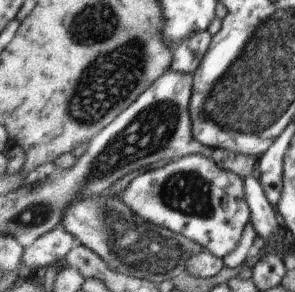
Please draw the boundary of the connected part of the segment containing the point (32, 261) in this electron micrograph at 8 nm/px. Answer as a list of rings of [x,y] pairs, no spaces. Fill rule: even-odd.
[[[62,224],[25,248],[23,264],[27,272],[41,266],[50,266],[63,260],[67,254],[79,246],[81,246],[80,240]]]

